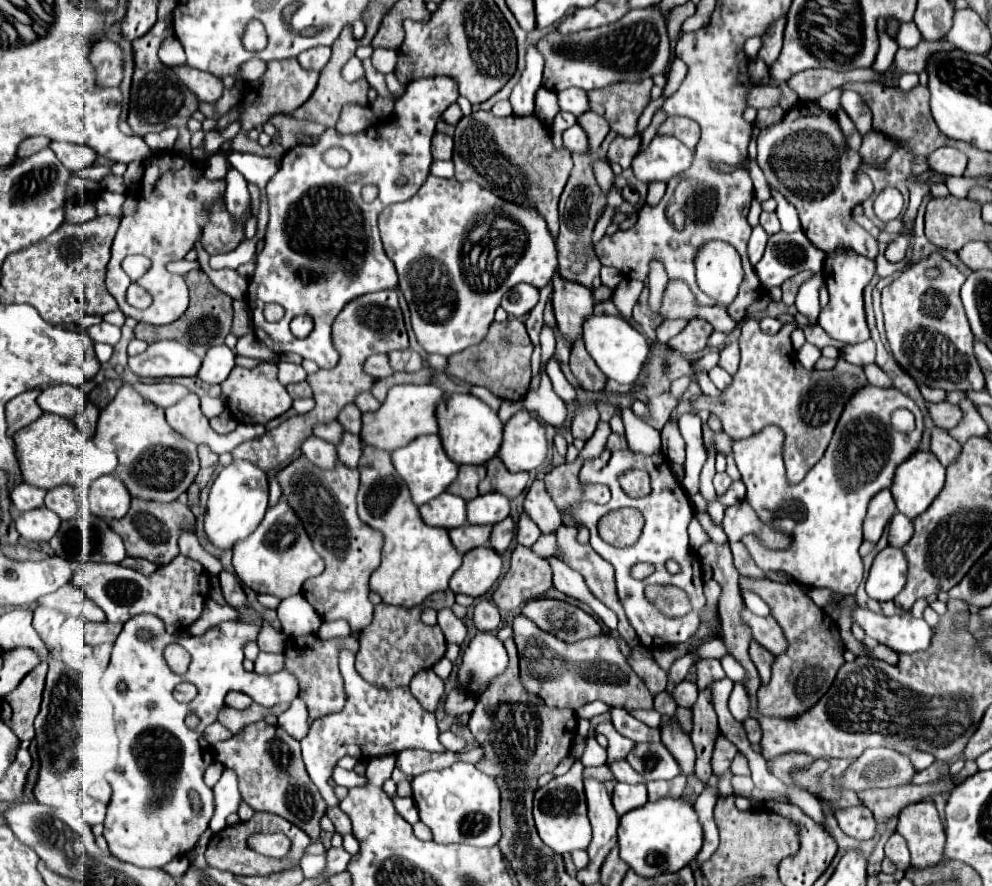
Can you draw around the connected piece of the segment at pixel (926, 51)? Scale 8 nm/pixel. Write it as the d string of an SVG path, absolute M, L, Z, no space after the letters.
M942 39L942 41L920 41L914 49L900 47L890 73L894 77L900 77L902 73L924 71L926 61L930 59L930 53L940 53L940 51L950 51L950 49L956 49L956 47L950 45L950 41L946 41L946 39Z

